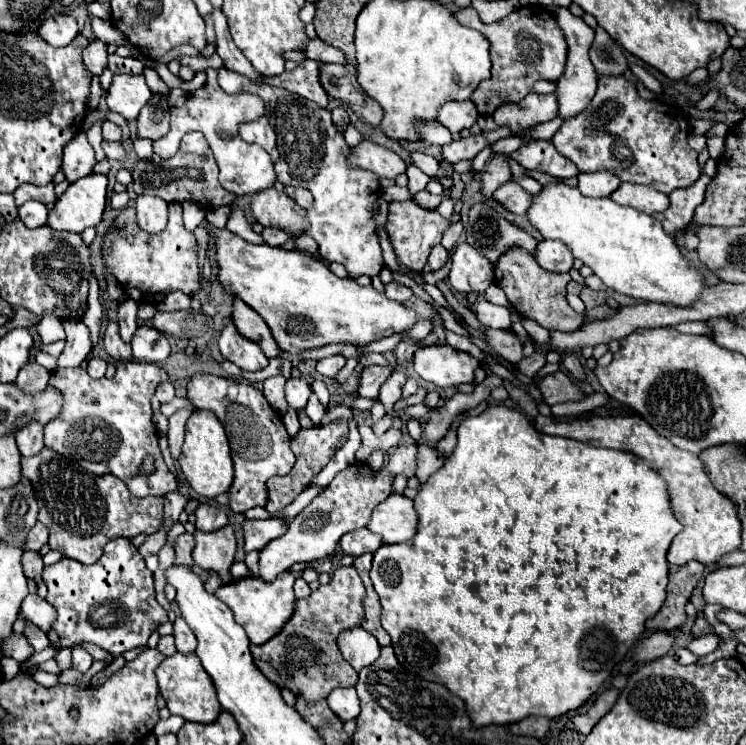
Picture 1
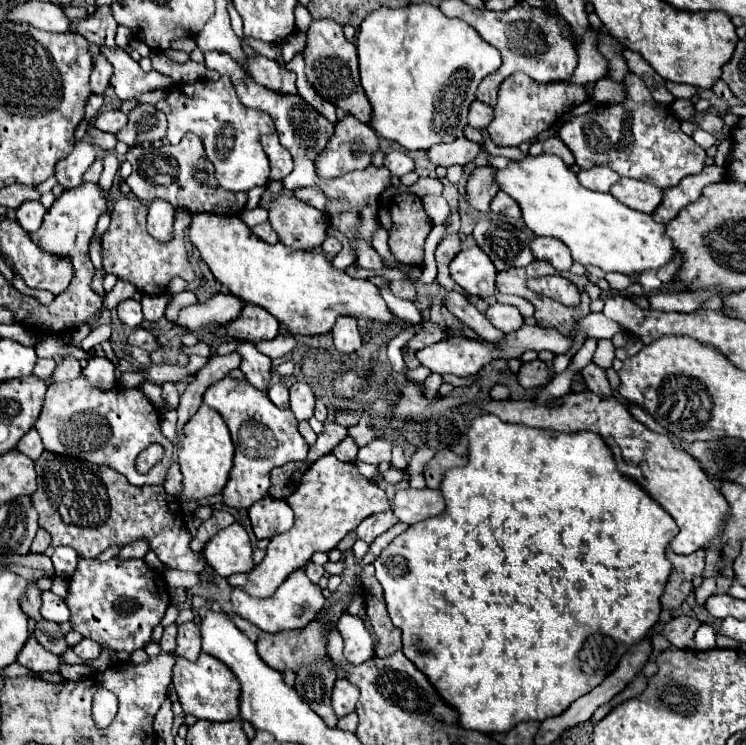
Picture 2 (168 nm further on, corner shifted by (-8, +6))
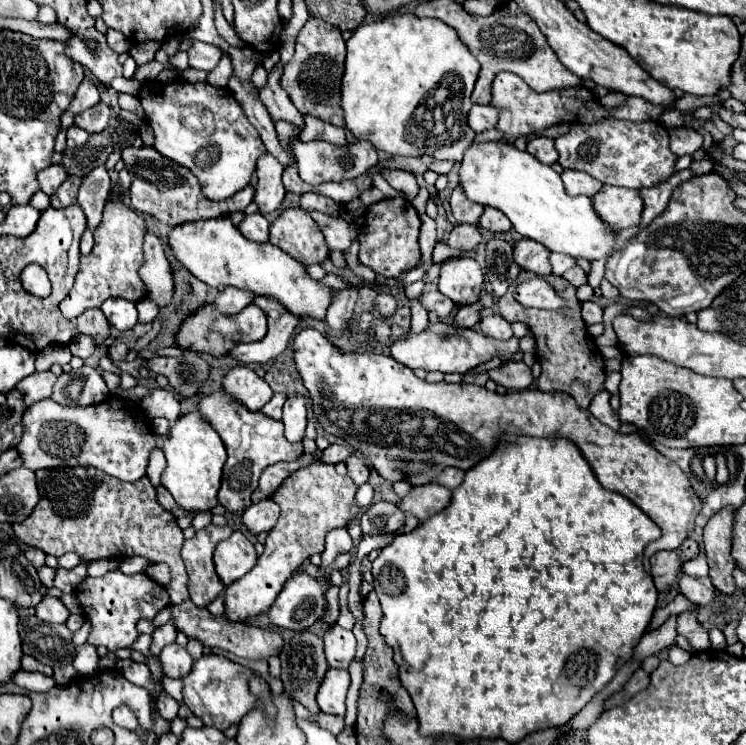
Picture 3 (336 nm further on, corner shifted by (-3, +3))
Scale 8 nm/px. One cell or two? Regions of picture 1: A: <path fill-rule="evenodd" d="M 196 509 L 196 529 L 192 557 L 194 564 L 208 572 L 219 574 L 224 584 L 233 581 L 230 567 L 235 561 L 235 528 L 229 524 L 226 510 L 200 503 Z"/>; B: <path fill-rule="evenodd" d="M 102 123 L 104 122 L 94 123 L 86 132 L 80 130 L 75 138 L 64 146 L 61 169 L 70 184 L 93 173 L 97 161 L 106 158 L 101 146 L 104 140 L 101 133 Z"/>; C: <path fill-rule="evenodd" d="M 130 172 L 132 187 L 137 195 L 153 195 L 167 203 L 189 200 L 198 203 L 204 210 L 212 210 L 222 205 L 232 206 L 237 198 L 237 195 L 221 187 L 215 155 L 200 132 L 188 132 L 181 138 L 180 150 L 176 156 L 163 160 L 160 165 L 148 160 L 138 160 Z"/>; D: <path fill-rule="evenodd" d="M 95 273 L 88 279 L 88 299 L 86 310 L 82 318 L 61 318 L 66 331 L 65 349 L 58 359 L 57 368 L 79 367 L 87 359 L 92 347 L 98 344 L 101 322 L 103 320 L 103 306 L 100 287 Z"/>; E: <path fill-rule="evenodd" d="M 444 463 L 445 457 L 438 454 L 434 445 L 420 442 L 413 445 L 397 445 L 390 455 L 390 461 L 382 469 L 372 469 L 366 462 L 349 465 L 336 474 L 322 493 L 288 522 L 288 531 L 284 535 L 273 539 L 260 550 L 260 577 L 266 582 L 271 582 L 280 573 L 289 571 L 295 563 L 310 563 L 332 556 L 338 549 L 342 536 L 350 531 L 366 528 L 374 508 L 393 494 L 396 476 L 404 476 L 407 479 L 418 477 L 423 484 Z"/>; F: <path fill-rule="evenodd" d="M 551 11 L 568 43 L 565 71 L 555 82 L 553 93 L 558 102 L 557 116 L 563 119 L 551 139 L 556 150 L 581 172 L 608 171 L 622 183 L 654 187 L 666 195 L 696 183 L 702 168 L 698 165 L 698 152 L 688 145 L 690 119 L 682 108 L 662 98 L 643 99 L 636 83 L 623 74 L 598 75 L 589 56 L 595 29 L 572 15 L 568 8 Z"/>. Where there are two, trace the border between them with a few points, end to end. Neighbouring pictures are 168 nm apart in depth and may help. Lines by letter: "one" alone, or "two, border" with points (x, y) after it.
A: two, border (228, 524), (215, 530), (197, 529)
B: two, border (85, 132), (91, 146), (97, 160)
C: one
D: two, border (81, 318), (81, 321), (89, 330), (89, 340), (93, 346)
E: two, border (419, 443), (417, 446), (415, 476)
F: two, border (599, 75), (595, 92), (589, 103), (578, 114), (563, 120)

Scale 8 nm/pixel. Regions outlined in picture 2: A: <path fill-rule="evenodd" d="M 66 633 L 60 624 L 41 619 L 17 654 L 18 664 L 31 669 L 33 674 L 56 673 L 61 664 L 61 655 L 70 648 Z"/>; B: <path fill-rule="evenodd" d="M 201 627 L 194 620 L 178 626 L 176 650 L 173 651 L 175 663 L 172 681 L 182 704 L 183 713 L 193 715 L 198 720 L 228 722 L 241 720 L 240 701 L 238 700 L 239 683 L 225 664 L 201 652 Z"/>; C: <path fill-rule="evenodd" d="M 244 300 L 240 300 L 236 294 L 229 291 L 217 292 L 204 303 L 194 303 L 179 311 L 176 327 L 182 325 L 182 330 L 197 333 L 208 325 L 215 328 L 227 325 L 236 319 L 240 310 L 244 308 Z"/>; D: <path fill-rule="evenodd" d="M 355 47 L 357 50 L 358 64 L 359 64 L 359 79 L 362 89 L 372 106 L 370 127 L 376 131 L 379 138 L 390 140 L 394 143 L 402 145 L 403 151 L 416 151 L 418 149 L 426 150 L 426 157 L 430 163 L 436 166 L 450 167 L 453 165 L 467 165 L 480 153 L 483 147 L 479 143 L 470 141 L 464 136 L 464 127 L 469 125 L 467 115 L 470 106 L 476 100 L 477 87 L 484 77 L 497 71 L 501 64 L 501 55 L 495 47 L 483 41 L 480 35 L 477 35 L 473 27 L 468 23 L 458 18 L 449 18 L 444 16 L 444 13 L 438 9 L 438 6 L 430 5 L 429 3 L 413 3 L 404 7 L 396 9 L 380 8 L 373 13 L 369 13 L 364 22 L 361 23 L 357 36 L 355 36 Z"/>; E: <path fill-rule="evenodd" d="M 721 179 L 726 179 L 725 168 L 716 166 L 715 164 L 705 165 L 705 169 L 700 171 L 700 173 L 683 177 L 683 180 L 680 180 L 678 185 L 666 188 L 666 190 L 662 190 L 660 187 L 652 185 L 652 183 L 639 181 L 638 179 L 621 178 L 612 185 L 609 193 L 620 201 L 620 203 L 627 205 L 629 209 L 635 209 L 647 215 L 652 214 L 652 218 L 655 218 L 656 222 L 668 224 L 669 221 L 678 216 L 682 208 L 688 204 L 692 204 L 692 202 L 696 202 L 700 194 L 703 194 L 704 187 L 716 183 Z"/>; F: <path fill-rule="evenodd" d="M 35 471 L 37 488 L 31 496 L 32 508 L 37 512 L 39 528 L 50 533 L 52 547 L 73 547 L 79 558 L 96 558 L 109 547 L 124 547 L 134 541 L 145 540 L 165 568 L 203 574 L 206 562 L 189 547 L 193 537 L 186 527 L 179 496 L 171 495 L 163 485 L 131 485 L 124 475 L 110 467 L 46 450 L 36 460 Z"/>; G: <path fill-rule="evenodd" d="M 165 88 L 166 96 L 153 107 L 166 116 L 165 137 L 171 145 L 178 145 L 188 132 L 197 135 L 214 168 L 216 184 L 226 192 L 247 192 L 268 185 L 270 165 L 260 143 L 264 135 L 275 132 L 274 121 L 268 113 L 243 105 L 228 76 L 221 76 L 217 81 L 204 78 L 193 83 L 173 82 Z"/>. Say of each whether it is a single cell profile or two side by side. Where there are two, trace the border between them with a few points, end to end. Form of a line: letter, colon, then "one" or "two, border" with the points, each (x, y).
A: two, border (30, 636), (33, 636), (49, 652), (60, 657)
B: two, border (201, 652), (194, 661), (190, 661), (182, 656), (175, 657)
C: one
D: two, border (464, 138), (456, 138), (452, 142), (436, 143), (426, 150)
E: two, border (663, 190), (662, 199), (653, 213)
F: one
G: one

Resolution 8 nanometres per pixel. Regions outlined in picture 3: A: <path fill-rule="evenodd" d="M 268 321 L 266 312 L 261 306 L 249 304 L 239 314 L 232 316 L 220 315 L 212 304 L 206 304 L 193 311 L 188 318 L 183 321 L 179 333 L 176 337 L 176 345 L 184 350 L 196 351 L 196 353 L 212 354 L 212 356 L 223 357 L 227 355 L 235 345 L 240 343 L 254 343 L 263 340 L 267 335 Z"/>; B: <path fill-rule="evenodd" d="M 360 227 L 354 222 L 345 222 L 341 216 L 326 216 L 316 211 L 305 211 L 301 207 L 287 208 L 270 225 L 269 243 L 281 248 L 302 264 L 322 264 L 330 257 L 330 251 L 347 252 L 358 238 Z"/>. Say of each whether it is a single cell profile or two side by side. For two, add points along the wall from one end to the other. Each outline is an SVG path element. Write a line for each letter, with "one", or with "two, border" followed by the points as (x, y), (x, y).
A: one
B: two, border (308, 211), (307, 213), (318, 225), (330, 250)

